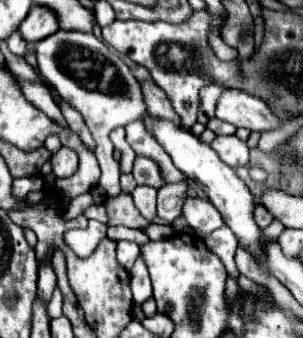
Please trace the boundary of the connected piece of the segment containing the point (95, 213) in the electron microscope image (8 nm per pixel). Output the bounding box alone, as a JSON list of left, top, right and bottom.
[82,204,106,224]

